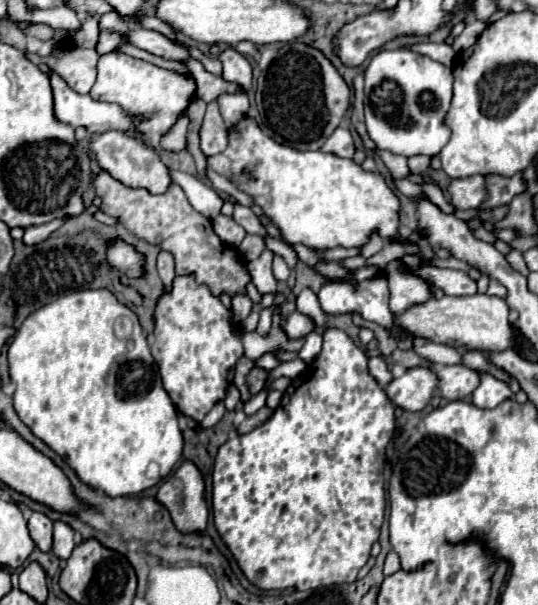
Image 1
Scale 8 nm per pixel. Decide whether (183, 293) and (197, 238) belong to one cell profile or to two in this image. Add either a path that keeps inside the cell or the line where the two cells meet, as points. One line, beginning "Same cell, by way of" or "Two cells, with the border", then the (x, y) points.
Two cells, with the border (176, 276), (193, 276), (200, 286), (209, 287), (210, 292), (214, 296), (219, 297)

